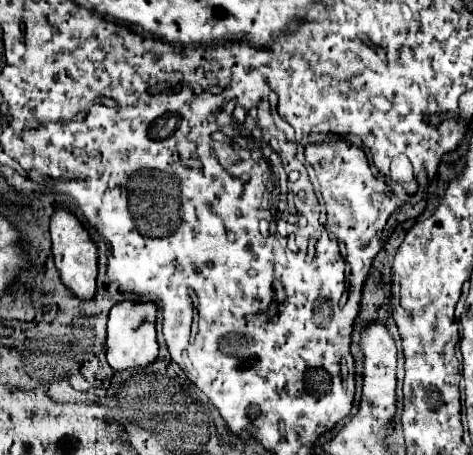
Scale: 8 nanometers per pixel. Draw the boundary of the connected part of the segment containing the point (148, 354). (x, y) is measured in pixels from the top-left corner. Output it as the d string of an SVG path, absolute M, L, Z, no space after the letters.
M122 301L110 309L108 321L108 339L106 339L106 359L112 369L130 369L144 367L156 361L158 341L156 341L156 303L132 303Z

